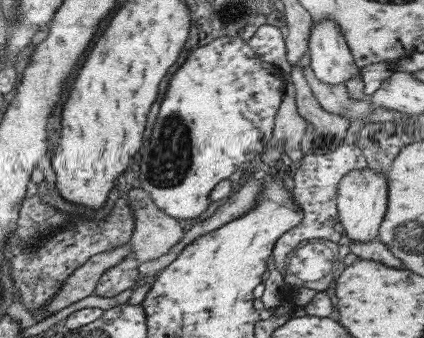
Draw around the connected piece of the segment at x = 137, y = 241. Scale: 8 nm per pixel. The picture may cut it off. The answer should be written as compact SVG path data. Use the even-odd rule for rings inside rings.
M141 187L127 192L125 204L134 214L134 230L129 245L131 246L132 257L140 264L159 259L161 256L168 254L171 246L178 245L179 238L183 236L183 230L179 228L179 224L173 218L161 213L154 206L150 196L141 190Z

